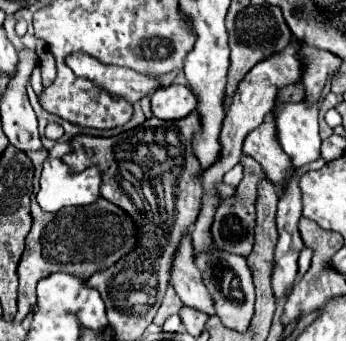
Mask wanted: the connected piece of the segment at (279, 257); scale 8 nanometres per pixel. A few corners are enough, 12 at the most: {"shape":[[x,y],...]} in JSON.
{"shape":[[296,169],[278,201],[278,243],[274,249],[272,291],[280,301],[296,283],[302,171]]}

